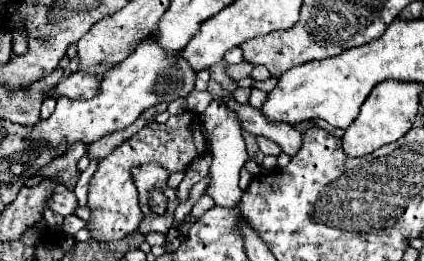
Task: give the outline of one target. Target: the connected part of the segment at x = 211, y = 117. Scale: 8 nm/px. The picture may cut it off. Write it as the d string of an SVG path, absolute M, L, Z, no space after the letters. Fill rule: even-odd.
M214 98L214 102L202 114L202 130L204 130L206 142L208 142L210 150L212 150L212 156L214 156L212 166L210 166L212 182L210 182L206 194L214 198L216 206L234 208L240 202L240 196L242 196L242 190L238 186L238 176L240 176L240 170L242 170L244 162L248 160L240 122L238 122L238 118L236 118L236 114L232 110L228 110L226 106L220 104L220 98Z

